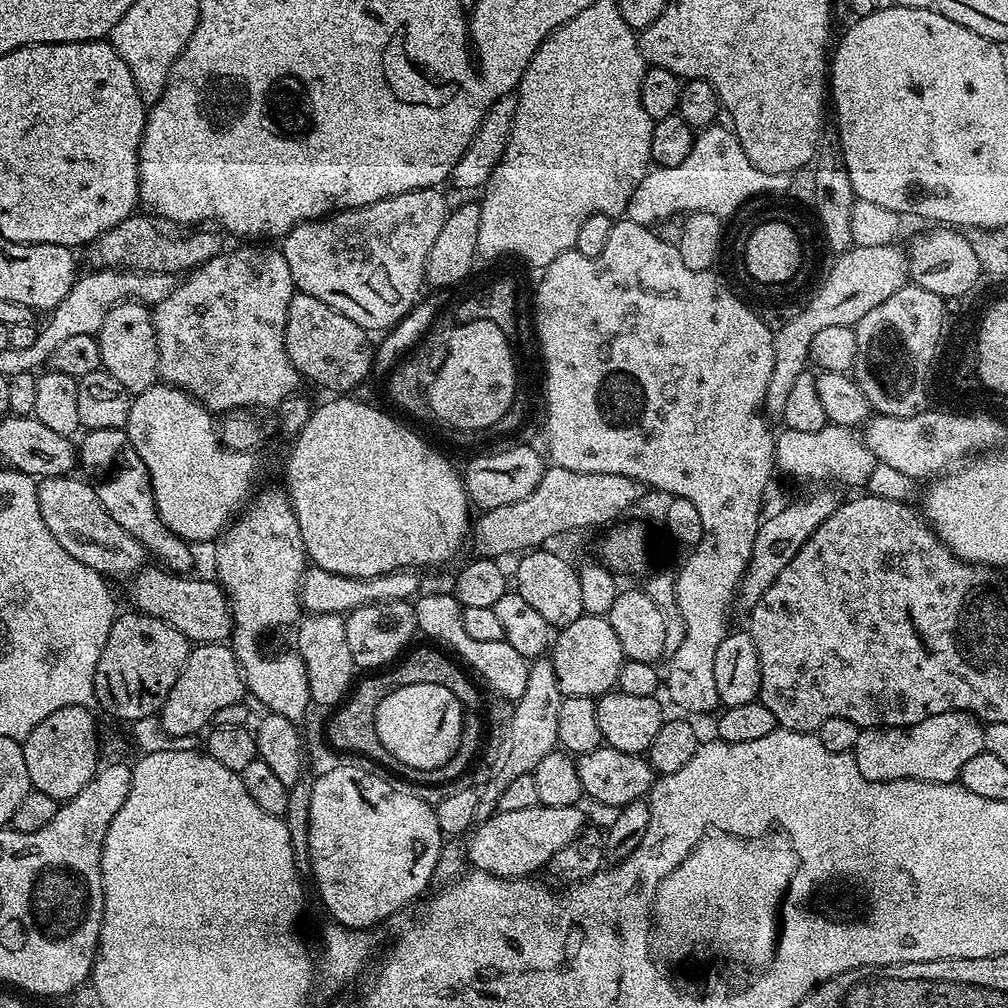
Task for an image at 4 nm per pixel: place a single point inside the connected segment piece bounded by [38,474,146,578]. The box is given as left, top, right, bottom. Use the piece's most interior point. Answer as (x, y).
(71, 510)

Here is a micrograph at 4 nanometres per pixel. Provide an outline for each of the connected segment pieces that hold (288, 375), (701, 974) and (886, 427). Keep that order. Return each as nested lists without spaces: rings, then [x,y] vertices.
[[[256,242],[245,243],[245,248],[232,248],[220,252],[210,262],[201,264],[199,268],[187,273],[177,283],[176,288],[168,298],[162,298],[152,308],[152,321],[158,338],[158,362],[160,363],[159,379],[163,383],[171,384],[174,388],[180,388],[195,396],[209,412],[213,414],[225,414],[236,409],[259,410],[258,408],[275,409],[288,396],[297,395],[299,384],[302,384],[302,377],[290,362],[290,358],[284,349],[284,335],[286,334],[286,322],[288,321],[288,304],[294,295],[294,285],[290,278],[290,266],[286,266],[286,258],[279,247],[259,248],[261,245]]]
[[[712,834],[701,840],[674,870],[664,872],[665,877],[648,906],[648,964],[652,964],[680,996],[692,996],[692,1000],[724,996],[724,1000],[728,1000],[728,996],[748,992],[756,980],[772,972],[783,948],[785,907],[790,901],[797,868],[791,840],[783,834],[775,835],[745,838]]]
[[[949,411],[924,412],[910,418],[894,418],[876,414],[863,425],[862,439],[883,467],[885,464],[912,480],[927,481],[967,461],[973,454],[997,447],[995,444],[1004,436],[1003,426],[992,416],[974,415]]]

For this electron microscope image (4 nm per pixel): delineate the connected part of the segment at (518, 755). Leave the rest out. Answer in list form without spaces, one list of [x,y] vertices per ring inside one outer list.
[[[537,658],[531,661],[526,674],[526,691],[522,694],[522,698],[515,700],[510,708],[512,713],[510,738],[514,743],[508,747],[508,757],[500,763],[500,769],[490,777],[490,782],[486,782],[479,789],[477,821],[489,820],[494,815],[498,810],[496,807],[498,798],[502,798],[506,786],[510,786],[514,778],[530,776],[538,766],[538,762],[546,758],[546,754],[557,751],[558,706],[561,699],[558,674],[554,674],[551,659]]]

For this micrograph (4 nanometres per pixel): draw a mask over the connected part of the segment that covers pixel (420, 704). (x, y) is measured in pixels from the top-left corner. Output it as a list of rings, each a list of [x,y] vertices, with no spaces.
[[[407,684],[394,694],[386,694],[382,702],[378,702],[378,714],[376,715],[376,733],[382,742],[385,753],[393,756],[400,764],[405,764],[408,770],[426,770],[433,772],[438,766],[452,759],[454,750],[458,750],[458,742],[462,738],[464,729],[465,705],[460,699],[441,684]]]

